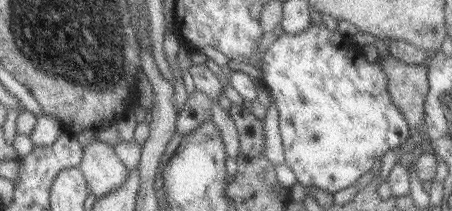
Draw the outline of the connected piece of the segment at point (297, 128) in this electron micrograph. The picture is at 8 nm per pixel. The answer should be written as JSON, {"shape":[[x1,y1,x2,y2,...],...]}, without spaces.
{"shape":[[311,24,306,31,292,35,284,33,277,36,264,51,261,57,261,82,271,97,271,101,276,104,279,111,279,132,283,144,283,153,286,165,294,173,295,179,302,187,316,187,329,194,346,191,348,187,354,186,359,178,371,171,373,164,390,150,400,148,409,138,410,129,405,122,404,116,392,103,387,90,387,81,382,68,375,63,369,63,362,49,352,44,352,38,341,34,337,30,332,32,324,24]]}

